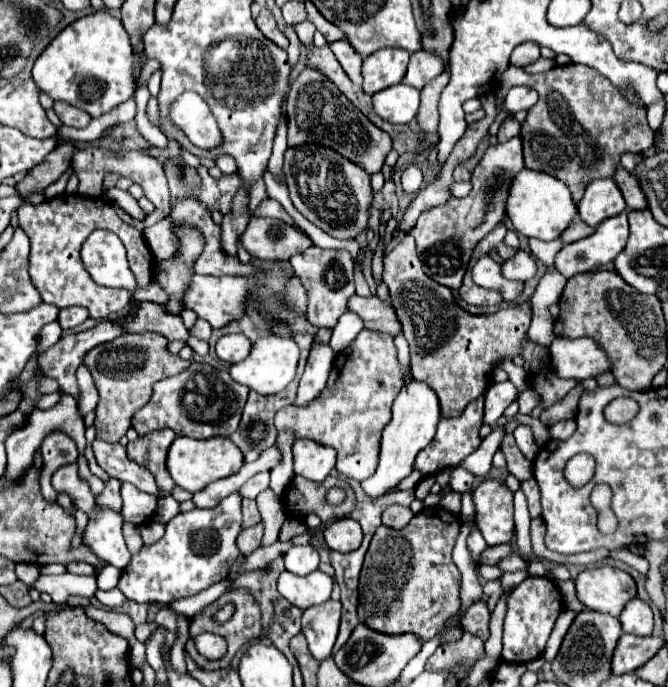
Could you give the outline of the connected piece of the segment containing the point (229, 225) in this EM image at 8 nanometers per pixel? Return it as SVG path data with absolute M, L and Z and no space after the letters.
M240 190L234 198L232 212L228 212L222 220L222 246L228 254L236 254L236 240L242 236L250 214L244 214L244 196L246 192Z

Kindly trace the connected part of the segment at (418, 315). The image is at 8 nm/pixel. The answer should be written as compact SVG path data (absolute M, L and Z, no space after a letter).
M410 234L384 256L384 284L390 290L392 306L400 316L400 324L410 344L412 378L426 382L436 392L442 418L460 416L468 402L482 396L492 380L494 366L502 358L522 356L528 374L534 374L548 364L548 348L526 336L532 322L530 302L480 316L462 310L450 288L436 284L422 272Z

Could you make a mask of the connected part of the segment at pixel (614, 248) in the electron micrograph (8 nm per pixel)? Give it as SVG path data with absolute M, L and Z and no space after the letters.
M626 212L616 218L604 220L594 234L566 244L556 254L556 270L564 278L572 278L576 274L584 274L590 270L598 270L612 262L626 246L628 238L628 220Z

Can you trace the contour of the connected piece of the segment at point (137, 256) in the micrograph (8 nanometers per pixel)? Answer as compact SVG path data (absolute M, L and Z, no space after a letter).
M56 196L52 200L42 202L40 206L24 204L20 208L20 224L30 238L30 278L34 286L40 290L44 302L54 304L56 308L66 306L84 306L90 312L90 318L102 320L108 314L122 314L128 310L132 292L126 288L106 288L92 280L80 260L82 240L86 240L94 230L104 228L120 236L122 244L128 250L128 264L132 274L136 276L136 286L146 288L150 284L150 270L152 270L152 252L144 242L142 232L132 228L130 224L122 222L116 214L114 206L102 198L88 198L88 196Z

